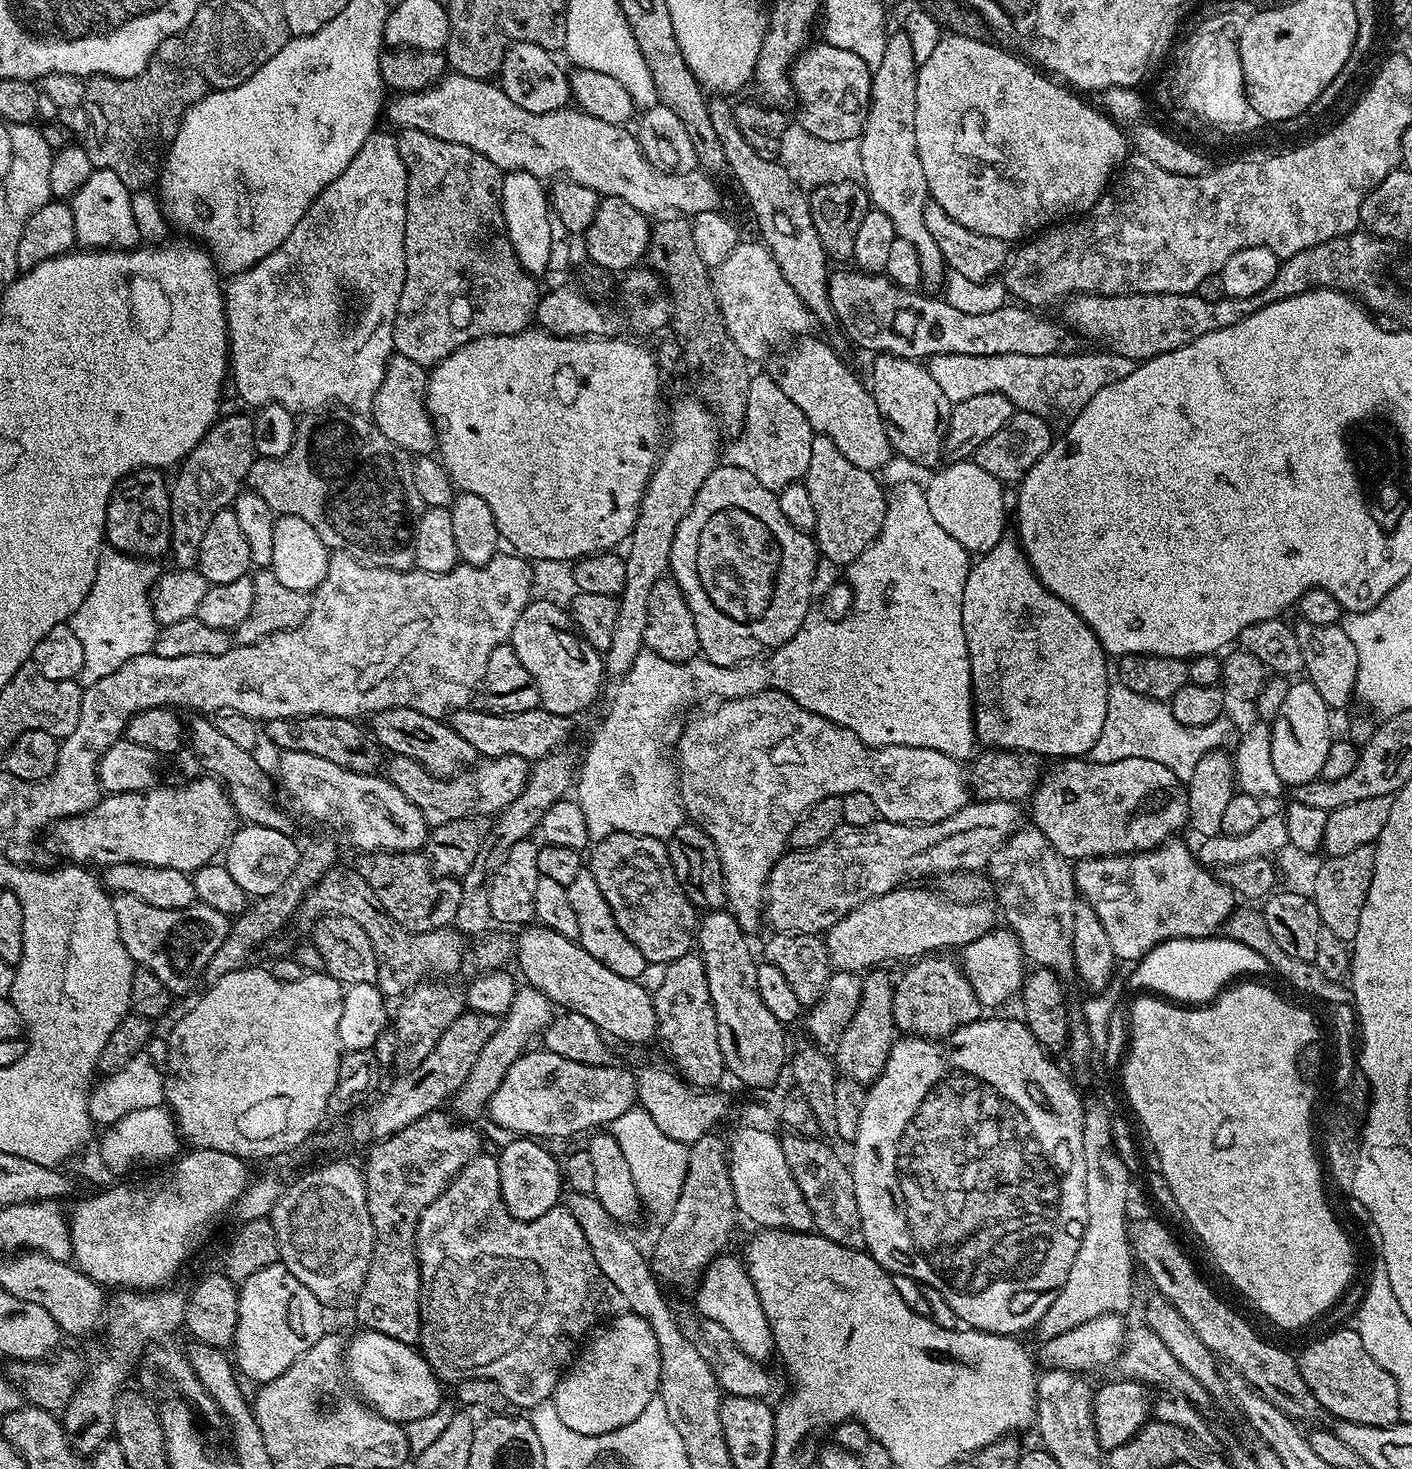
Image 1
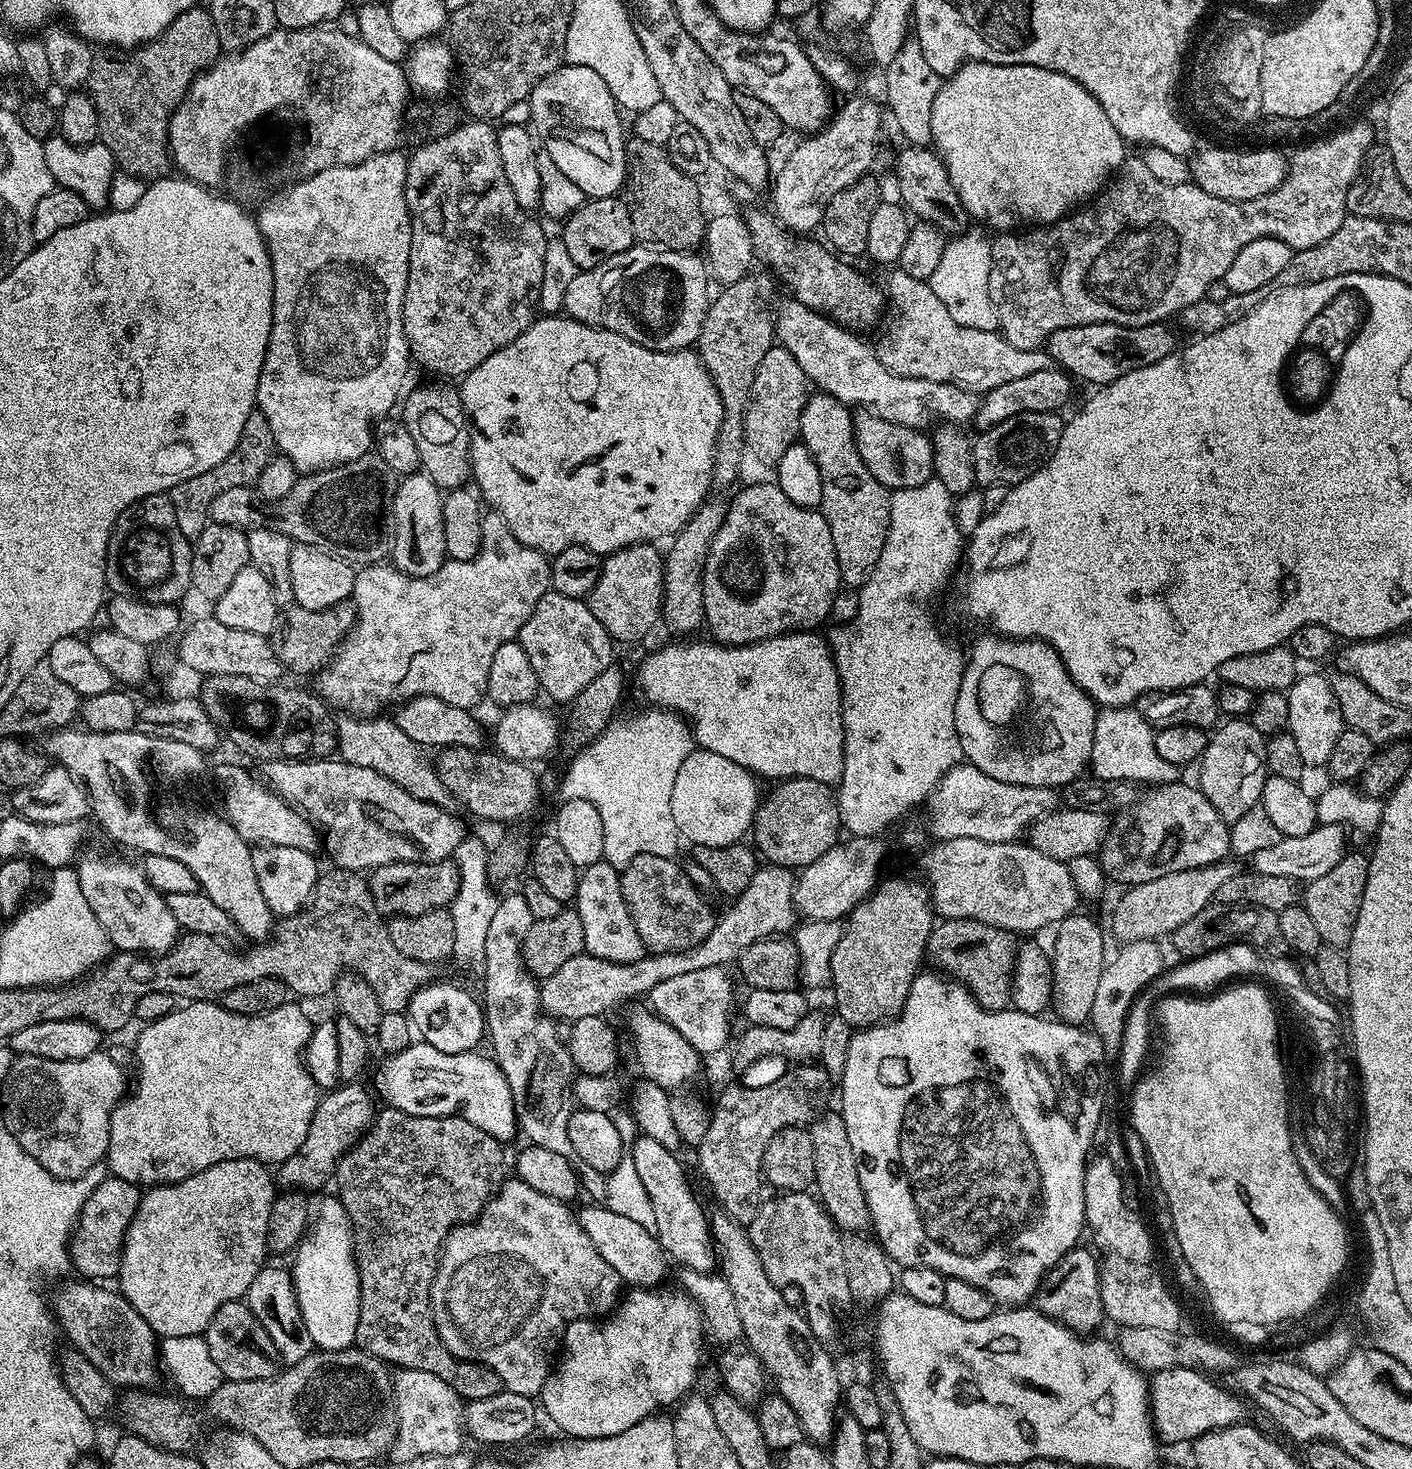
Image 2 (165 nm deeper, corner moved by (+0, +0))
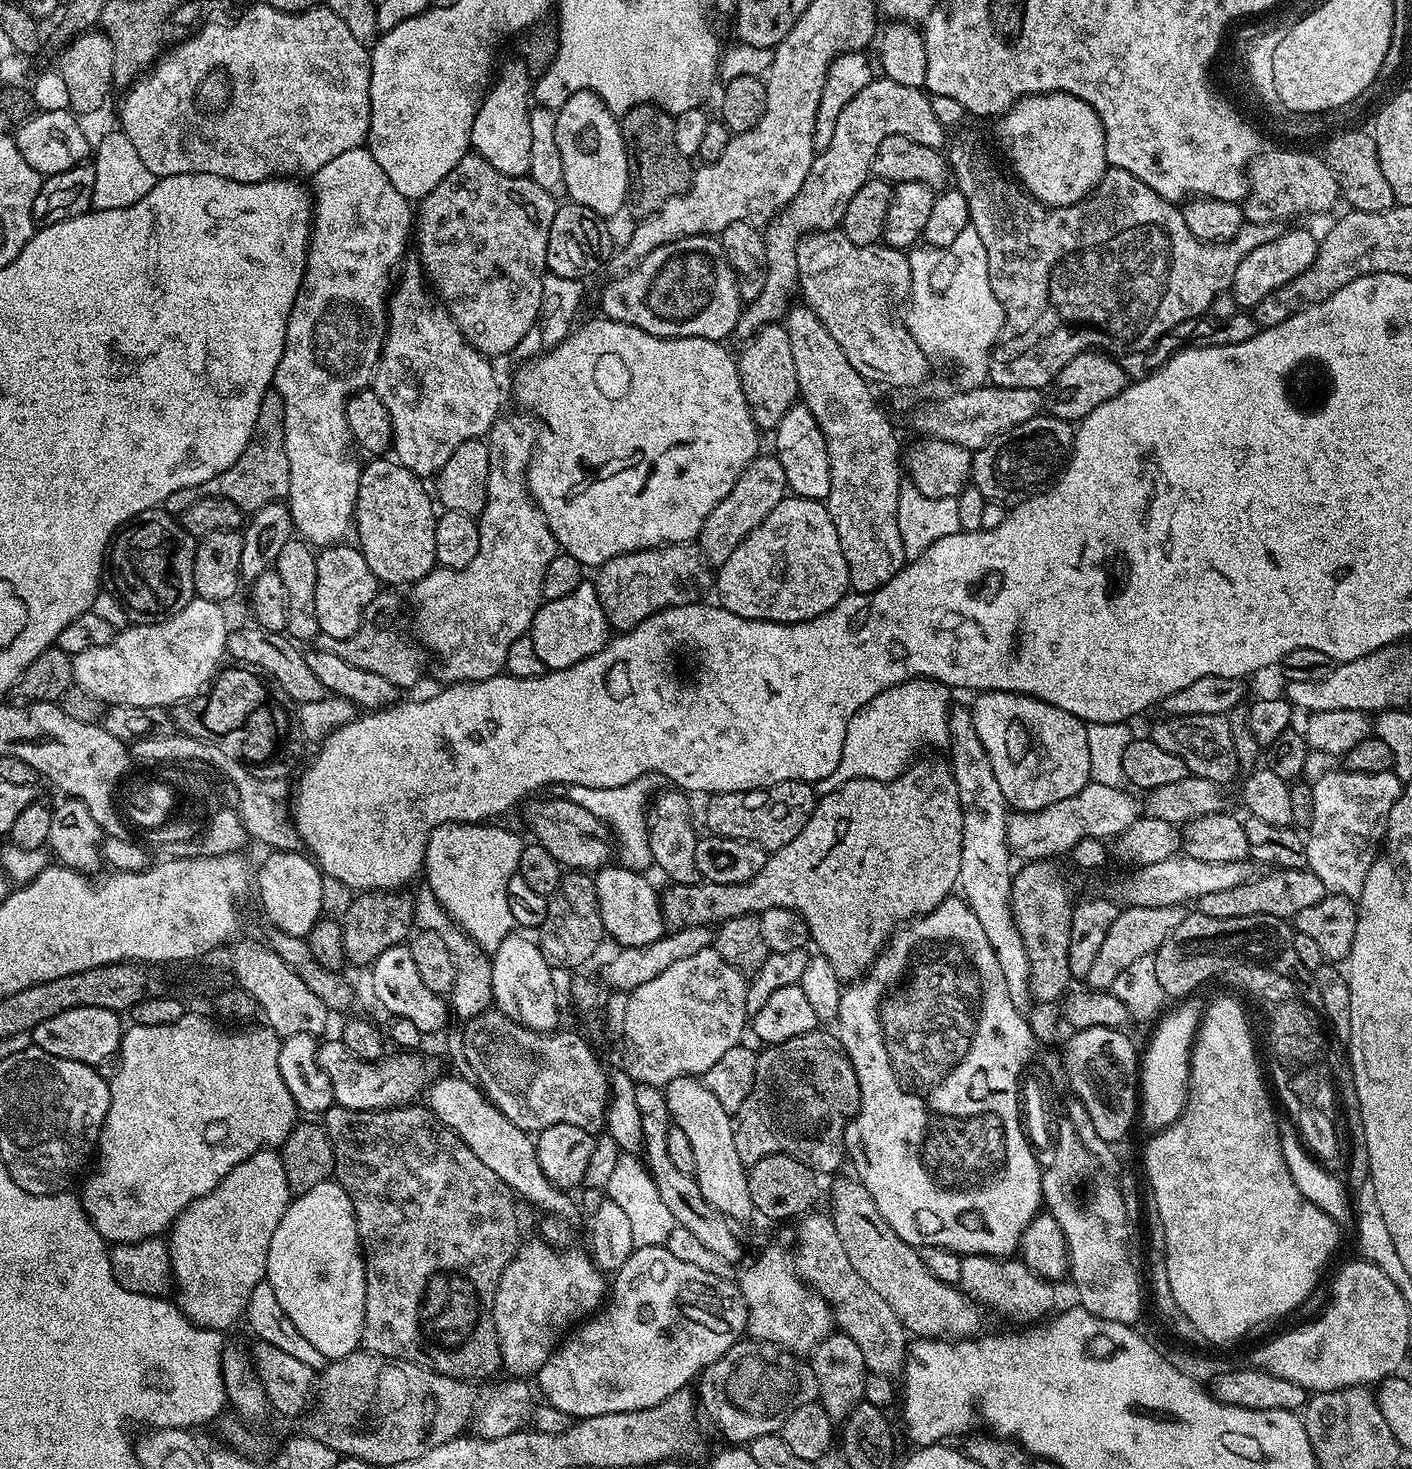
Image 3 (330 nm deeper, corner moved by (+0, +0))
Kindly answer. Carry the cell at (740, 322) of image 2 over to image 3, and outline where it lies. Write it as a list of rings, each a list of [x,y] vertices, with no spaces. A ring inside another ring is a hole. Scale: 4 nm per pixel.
[[[873,78],[861,92],[850,98],[850,102],[846,102],[842,114],[838,114],[834,138],[815,153],[802,188],[767,225],[764,232],[768,263],[766,286],[762,286],[762,294],[758,294],[758,298],[743,305],[736,324],[737,337],[753,336],[759,328],[781,323],[788,315],[791,296],[797,295],[800,287],[796,251],[801,239],[814,232],[835,229],[843,221],[850,198],[854,198],[854,194],[858,194],[860,187],[869,180],[874,154],[878,154],[878,146],[882,146],[887,136],[914,138],[914,142],[922,142],[922,146],[931,148],[945,147],[944,124],[932,103],[933,97],[923,87],[902,86],[887,78]]]

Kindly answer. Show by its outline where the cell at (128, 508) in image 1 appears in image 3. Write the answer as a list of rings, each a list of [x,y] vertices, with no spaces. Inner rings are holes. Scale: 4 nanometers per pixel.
[[[157,506],[146,510],[142,514],[138,514],[134,518],[130,518],[122,527],[119,532],[112,538],[112,543],[106,553],[106,580],[110,585],[110,591],[120,605],[128,611],[128,618],[132,624],[159,624],[171,618],[174,614],[178,614],[178,610],[182,610],[189,602],[196,596],[194,590],[194,554],[196,553],[196,545],[198,543],[197,537],[191,536],[187,530],[181,526],[179,519],[173,513],[164,511],[163,507]]]

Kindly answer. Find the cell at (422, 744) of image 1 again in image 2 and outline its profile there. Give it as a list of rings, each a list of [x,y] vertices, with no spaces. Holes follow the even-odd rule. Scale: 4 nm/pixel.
[[[446,748],[434,760],[437,775],[456,802],[468,804],[476,816],[493,820],[496,824],[508,824],[520,820],[536,808],[540,800],[540,780],[531,763],[510,760],[494,750],[484,752],[475,748]]]

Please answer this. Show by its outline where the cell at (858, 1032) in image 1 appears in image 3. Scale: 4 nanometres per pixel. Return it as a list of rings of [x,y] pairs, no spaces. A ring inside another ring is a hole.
[[[921,755],[919,758],[913,760],[912,763],[904,769],[904,773],[902,773],[901,776],[899,776],[898,778],[894,778],[893,780],[851,780],[850,782],[846,782],[842,786],[838,786],[838,790],[823,793],[823,795],[821,795],[816,801],[816,809],[814,809],[814,811],[812,811],[812,813],[810,814],[810,822],[806,822],[806,826],[802,826],[802,830],[798,830],[798,838],[794,838],[794,842],[786,842],[786,846],[782,846],[778,849],[777,852],[771,853],[771,855],[769,855],[767,859],[765,859],[762,870],[758,870],[758,874],[754,877],[753,880],[747,880],[746,882],[742,882],[741,884],[710,884],[707,882],[669,883],[667,885],[669,888],[666,890],[663,889],[663,891],[660,892],[660,909],[662,910],[662,914],[664,915],[665,925],[667,925],[667,927],[672,930],[678,928],[689,928],[690,926],[702,926],[703,924],[707,924],[709,926],[719,926],[723,924],[725,920],[729,920],[730,918],[756,916],[757,914],[765,912],[766,910],[770,910],[771,908],[786,908],[791,912],[797,912],[797,914],[802,917],[802,919],[806,922],[809,937],[811,937],[813,941],[816,939],[815,951],[819,953],[819,955],[824,956],[826,958],[826,962],[830,962],[830,966],[834,966],[834,974],[838,974],[838,978],[842,982],[855,982],[859,980],[860,977],[865,975],[868,969],[871,968],[873,962],[876,961],[877,956],[879,956],[880,953],[884,951],[892,933],[895,932],[897,928],[901,927],[901,925],[903,925],[905,922],[917,916],[925,916],[927,912],[934,911],[934,909],[936,909],[936,907],[938,907],[941,902],[943,902],[943,900],[949,899],[949,897],[951,897],[953,893],[957,891],[958,885],[960,883],[960,867],[962,866],[962,806],[958,802],[958,786],[954,782],[952,765],[947,759],[945,759],[945,757],[943,760],[943,758],[940,756],[943,755]]]

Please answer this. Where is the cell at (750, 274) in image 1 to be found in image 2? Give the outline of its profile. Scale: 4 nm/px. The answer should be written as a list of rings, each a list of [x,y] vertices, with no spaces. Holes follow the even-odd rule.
[[[789,299],[789,304],[784,304],[780,308],[780,316],[774,320],[774,336],[779,347],[790,350],[794,354],[794,362],[802,366],[806,378],[819,391],[826,392],[838,398],[849,406],[859,406],[861,409],[874,413],[878,418],[886,422],[894,422],[903,428],[914,428],[917,430],[927,429],[928,419],[931,416],[941,416],[941,421],[952,426],[964,426],[964,423],[975,421],[976,411],[980,405],[980,396],[975,392],[967,392],[964,388],[959,388],[953,384],[943,384],[942,382],[930,382],[922,378],[906,378],[886,370],[882,362],[876,357],[876,349],[871,343],[859,340],[855,331],[849,330],[843,324],[837,324],[835,320],[824,315],[823,312],[816,312],[806,305],[800,304],[796,299]]]

